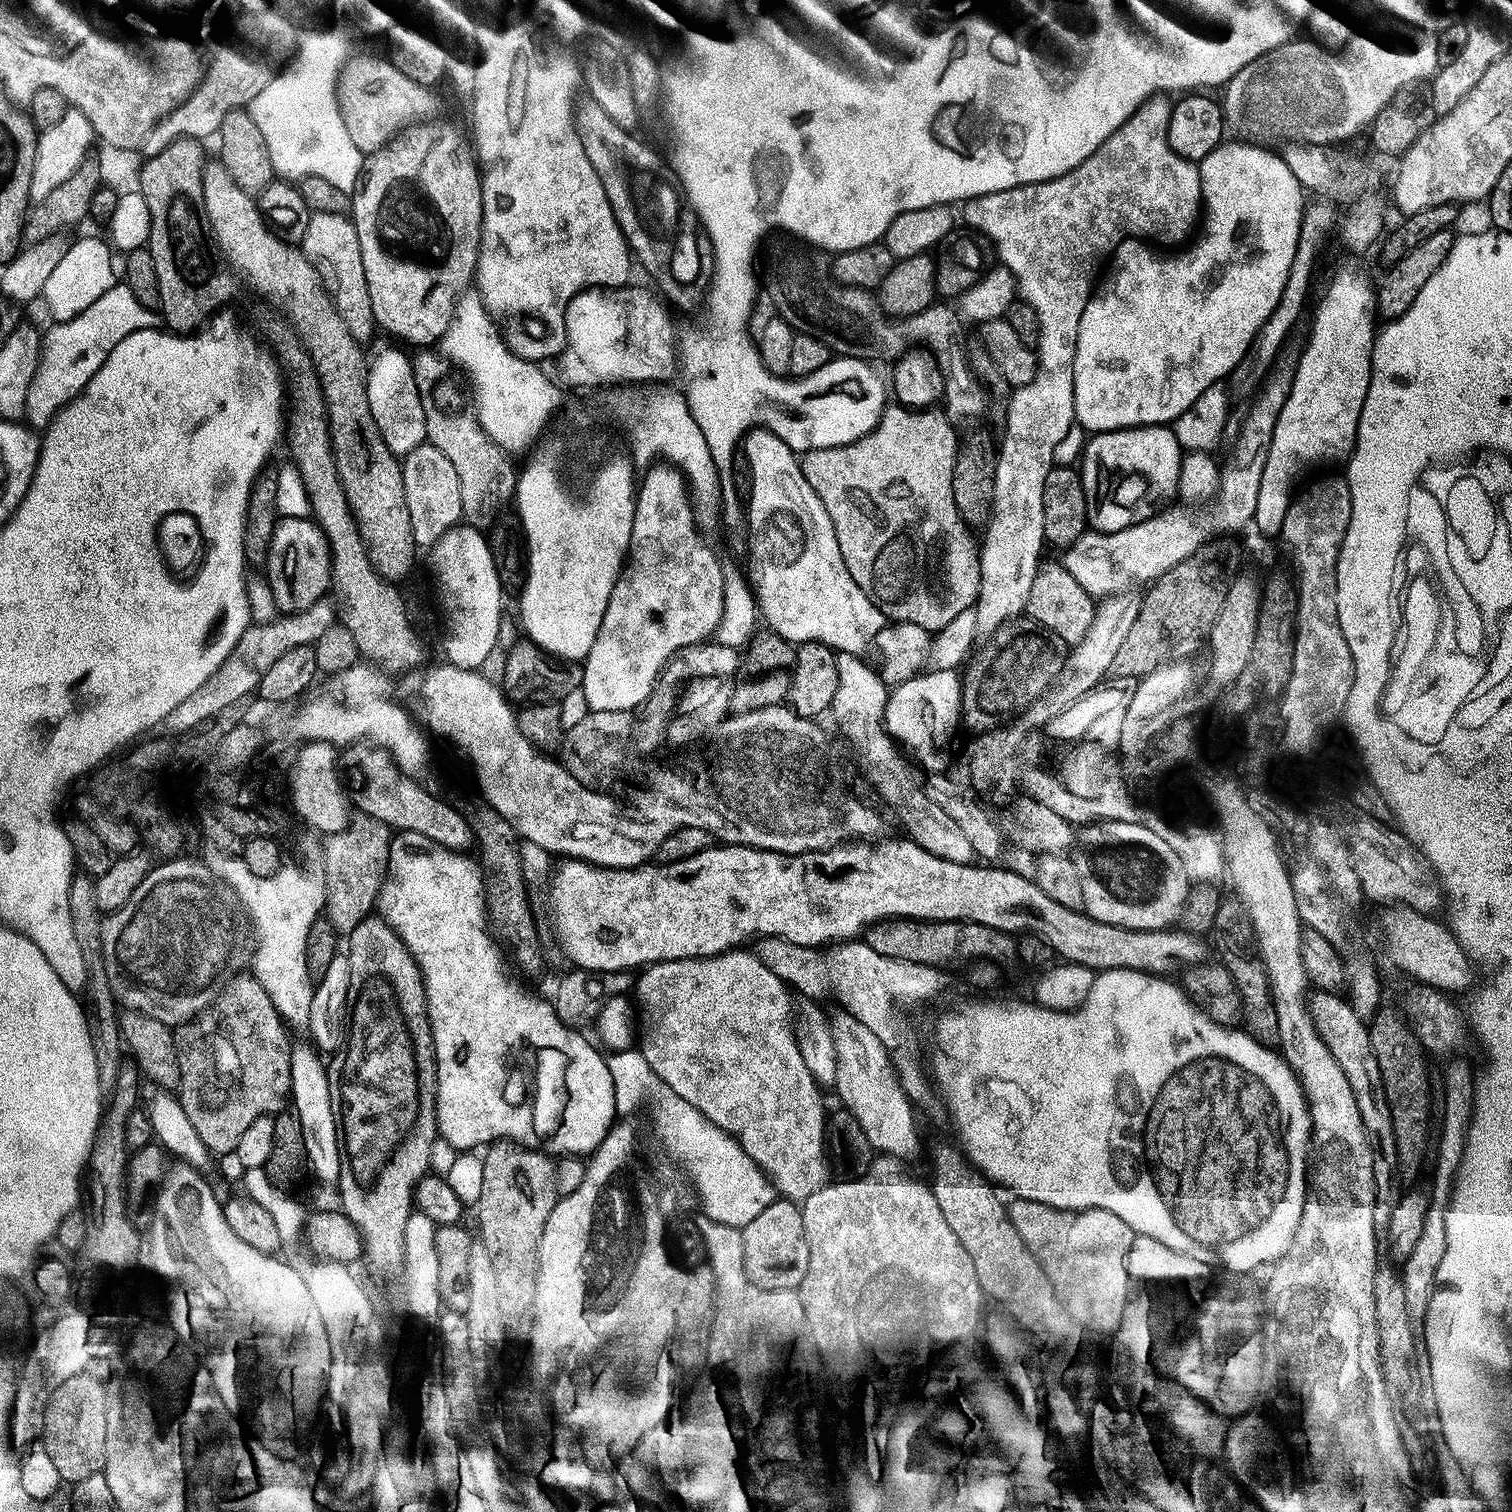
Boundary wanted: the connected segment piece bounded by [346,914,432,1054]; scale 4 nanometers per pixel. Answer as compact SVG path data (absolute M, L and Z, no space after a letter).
M371 914L355 926L346 936L348 949L348 965L350 966L350 982L348 988L368 988L374 984L374 974L386 974L390 978L390 984L398 986L398 1004L406 1006L406 1016L410 1020L410 1026L422 1038L422 1054L432 1054L432 1031L428 1025L428 1003L424 993L424 980L420 976L412 955L406 950L406 946L398 938L398 934L378 914Z

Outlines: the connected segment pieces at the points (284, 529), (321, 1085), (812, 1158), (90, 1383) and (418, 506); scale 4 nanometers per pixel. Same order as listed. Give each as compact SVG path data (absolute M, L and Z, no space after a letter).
M280 516L277 519L268 542L266 575L276 607L284 614L306 610L306 606L314 606L314 602L329 595L332 559L326 538L315 520L302 516Z
M311 1043L291 1045L292 1050L292 1091L290 1093L291 1103L296 1103L294 1107L295 1115L300 1118L300 1126L304 1130L304 1143L308 1149L308 1160L310 1168L316 1171L316 1176L324 1184L335 1185L340 1179L340 1153L342 1151L342 1141L338 1135L338 1117L332 1110L330 1102L330 1090L328 1089L328 1069L321 1053L317 1051Z
M729 950L727 952L720 953L719 956L701 956L699 960L663 960L660 964L649 964L635 977L634 980L634 993L636 992L636 1000L634 998L634 1008L638 1013L638 1049L642 1054L642 1058L646 1058L646 1062L650 1066L650 1070L654 1070L654 1074L658 1074L658 1078L670 1090L674 1090L674 1094L678 1094L678 1098L682 1098L690 1106L694 1106L705 1118L709 1120L714 1126L724 1129L730 1136L735 1136L736 1140L740 1144L740 1149L746 1153L747 1156L756 1164L757 1168L768 1177L773 1189L781 1197L787 1198L793 1202L803 1202L811 1192L817 1192L819 1188L824 1187L826 1181L830 1176L830 1169L826 1159L826 1153L824 1151L824 1118L826 1115L826 1108L823 1108L820 1102L819 1091L816 1082L812 1079L811 1074L806 1068L802 1060L802 1055L798 1052L798 1046L795 1044L794 1034L792 1033L792 1017L794 1015L794 1006L792 1008L792 1000L790 995L790 989L783 980L774 975L770 970L766 970L766 966L762 966L762 962L751 951L740 952L744 950Z
M81 1374L62 1382L50 1402L46 1402L40 1440L57 1471L57 1478L71 1486L97 1475L104 1467L106 1444L106 1398L105 1385L92 1375Z
M431 434L416 440L399 458L412 540L417 546L431 546L446 530L461 523L464 516L456 471L444 448Z

